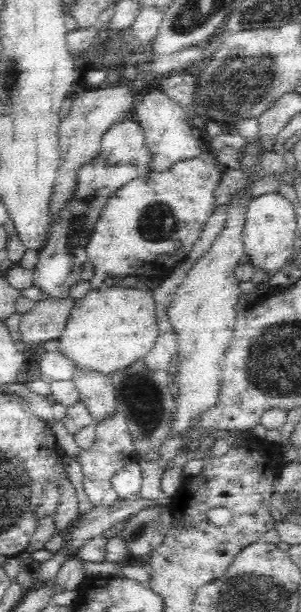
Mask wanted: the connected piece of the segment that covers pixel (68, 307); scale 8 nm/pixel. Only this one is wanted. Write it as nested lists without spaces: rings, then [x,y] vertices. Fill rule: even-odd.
[[[44,298],[21,317],[19,336],[25,346],[55,340],[76,304],[73,298]]]

